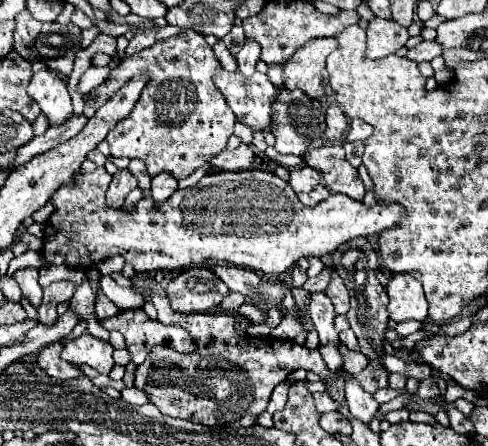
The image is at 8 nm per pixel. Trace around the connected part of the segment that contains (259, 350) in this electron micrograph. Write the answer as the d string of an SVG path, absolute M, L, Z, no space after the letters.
M154 294L152 296L152 302L158 310L158 320L164 322L164 324L178 324L182 328L186 328L196 344L198 344L198 350L196 352L190 352L190 354L180 354L180 352L150 352L148 358L136 368L136 380L134 380L134 386L138 390L142 390L148 400L166 416L172 416L172 418L184 418L184 420L190 420L190 422L202 422L204 426L230 426L230 428L240 428L240 426L252 426L256 424L256 416L260 412L266 410L268 406L268 400L270 400L270 394L274 390L274 386L282 380L286 380L290 376L292 370L296 368L304 368L304 370L312 370L316 372L322 380L328 378L328 380L338 380L338 378L356 378L360 382L360 386L368 392L376 392L378 388L386 388L386 376L388 376L388 370L376 362L368 362L368 366L358 372L356 376L348 374L346 370L330 370L322 358L322 354L318 350L308 350L304 346L298 346L294 344L292 340L278 340L278 338L272 338L272 336L266 336L266 338L252 338L252 336L236 336L234 334L234 316L228 314L228 312L216 312L216 314L210 314L210 312L196 312L196 314L188 314L188 316L176 316L176 312L172 312L170 304L168 304L168 298L166 296L160 296L160 294Z

